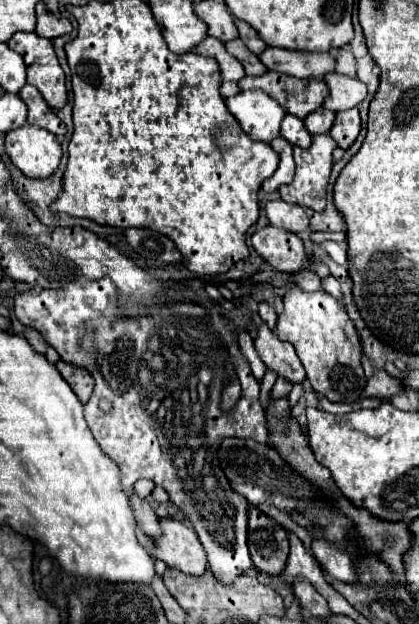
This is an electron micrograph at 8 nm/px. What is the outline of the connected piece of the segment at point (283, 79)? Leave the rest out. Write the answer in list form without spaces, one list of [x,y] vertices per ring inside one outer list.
[[[267,71],[261,77],[243,77],[239,89],[261,89],[281,103],[287,113],[293,113],[299,119],[305,119],[309,113],[323,105],[323,99],[329,95],[329,87],[319,79],[295,79],[283,73]]]

